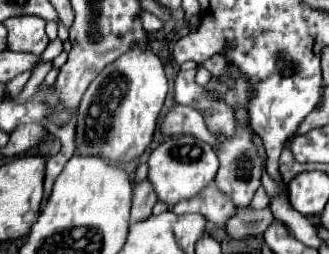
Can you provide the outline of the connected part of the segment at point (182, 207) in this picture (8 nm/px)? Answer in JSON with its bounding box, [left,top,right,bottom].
[171,183,235,225]

